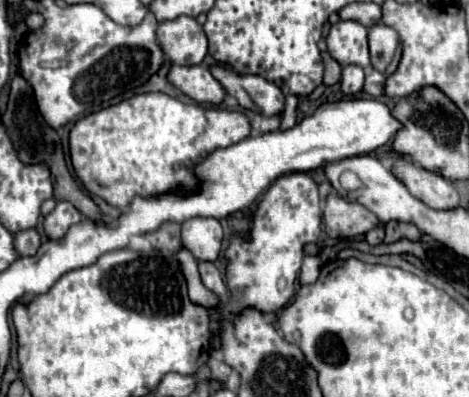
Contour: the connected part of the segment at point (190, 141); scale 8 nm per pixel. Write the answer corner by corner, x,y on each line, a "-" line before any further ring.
142,93
76,121
76,125
70,131
70,159
78,179
92,195
102,197
112,207
124,209
128,207
134,195
152,197
172,189
196,191
198,183
190,175
192,165
204,159
208,153
216,151
218,147
230,147
232,143
238,143
248,135
250,135
250,123
242,113
208,109
208,117
206,117
206,109
200,105
182,103
166,93

